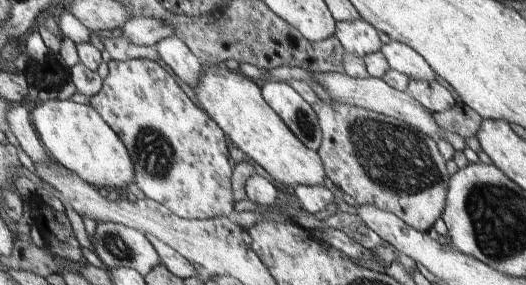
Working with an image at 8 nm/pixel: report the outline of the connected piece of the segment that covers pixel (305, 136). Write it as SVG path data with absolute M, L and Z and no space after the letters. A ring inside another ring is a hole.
M263 82L263 96L308 148L319 151L323 135L315 107L286 82Z

